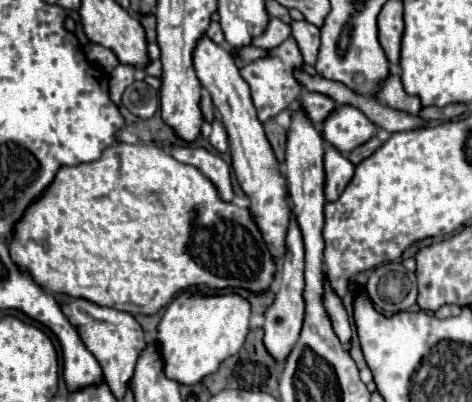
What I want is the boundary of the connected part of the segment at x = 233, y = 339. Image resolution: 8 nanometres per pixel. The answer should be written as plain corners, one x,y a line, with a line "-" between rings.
180,294
166,308
158,328
156,328
156,346
162,356
164,376
190,386
200,384
206,376
214,374
222,360
234,356
246,340
250,320
250,304
232,294
232,296
188,296

